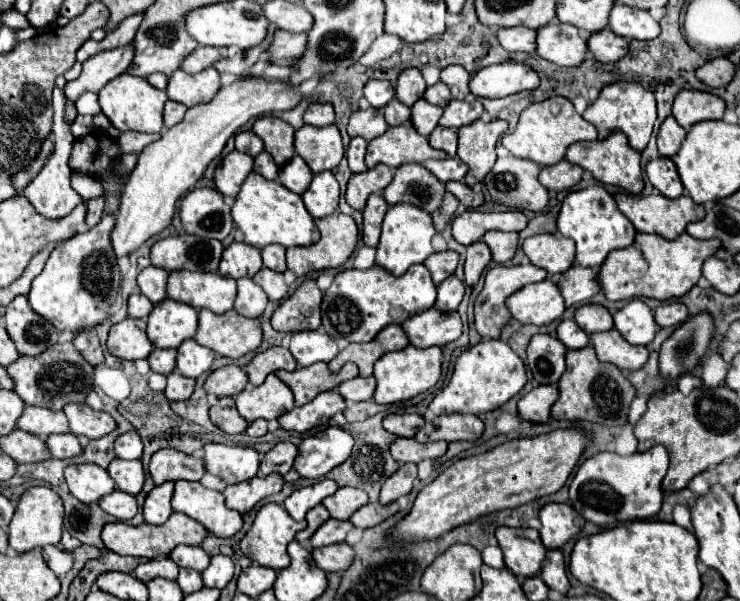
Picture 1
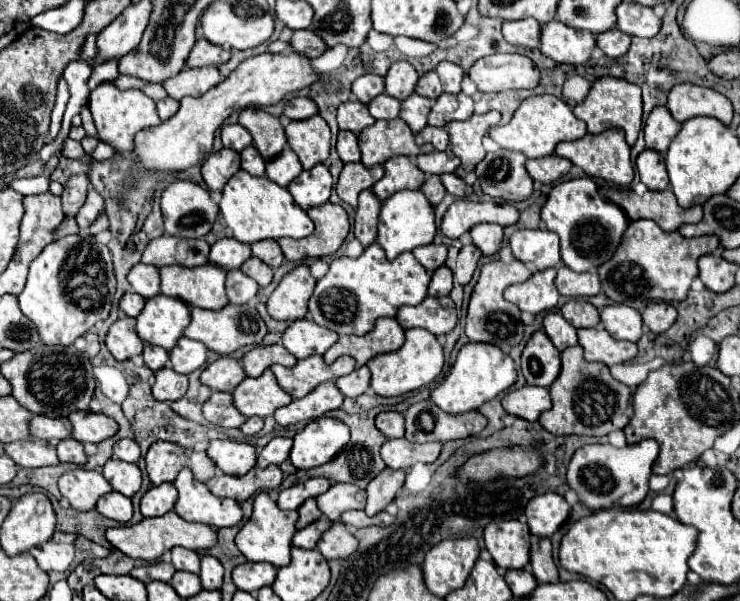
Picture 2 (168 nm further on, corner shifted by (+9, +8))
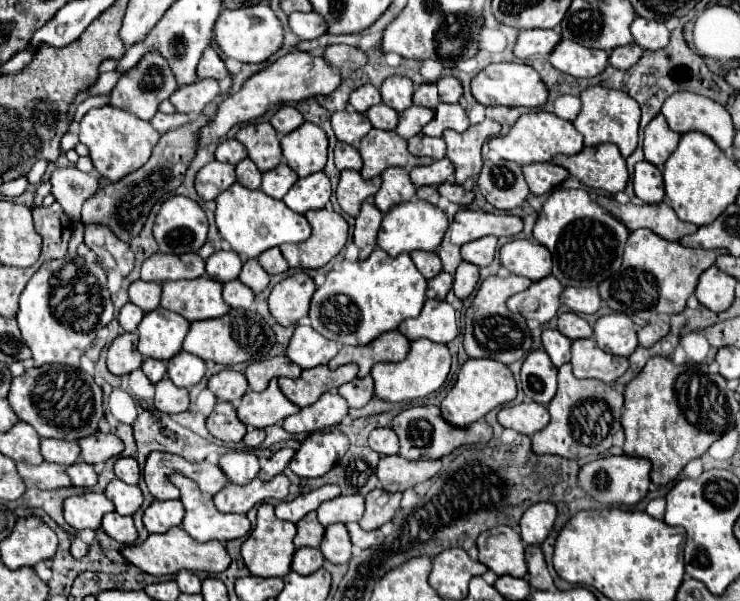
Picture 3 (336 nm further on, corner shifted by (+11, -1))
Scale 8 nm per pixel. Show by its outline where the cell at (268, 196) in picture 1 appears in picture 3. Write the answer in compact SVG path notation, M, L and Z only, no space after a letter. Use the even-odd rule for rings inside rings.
M239 182L231 184L217 196L215 220L223 240L231 244L231 250L237 252L243 260L257 258L261 252L281 246L285 242L301 242L311 236L311 226L305 216L293 212L283 200L271 198L261 190L249 190Z

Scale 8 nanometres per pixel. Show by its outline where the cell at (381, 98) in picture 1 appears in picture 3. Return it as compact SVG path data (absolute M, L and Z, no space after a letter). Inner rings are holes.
M365 84L365 86L359 86L353 90L351 98L349 98L349 104L357 110L357 112L367 112L373 104L379 104L381 102L381 94L375 86L371 84Z

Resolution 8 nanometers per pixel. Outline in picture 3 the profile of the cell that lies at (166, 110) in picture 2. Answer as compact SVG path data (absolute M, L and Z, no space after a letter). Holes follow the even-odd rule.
M157 112L155 118L151 120L151 124L153 124L153 128L159 134L165 134L165 132L169 132L173 128L179 128L179 126L187 124L189 120L191 120L191 116L187 116L187 114L179 114L179 112L175 112L175 114L161 114L161 112Z

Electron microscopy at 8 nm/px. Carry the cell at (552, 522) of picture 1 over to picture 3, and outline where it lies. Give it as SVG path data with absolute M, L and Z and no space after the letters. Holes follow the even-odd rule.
M537 502L529 506L519 522L523 542L529 546L541 544L551 532L555 518L557 518L557 508L549 502Z

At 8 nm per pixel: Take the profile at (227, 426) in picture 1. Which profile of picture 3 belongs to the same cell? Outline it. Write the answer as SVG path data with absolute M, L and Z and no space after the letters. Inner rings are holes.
M217 402L215 410L207 416L207 428L223 442L241 442L245 436L245 424L237 418L231 402Z

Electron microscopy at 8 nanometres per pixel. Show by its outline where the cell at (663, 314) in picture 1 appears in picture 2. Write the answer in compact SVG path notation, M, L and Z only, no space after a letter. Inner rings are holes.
M649 303L643 311L643 323L653 333L663 333L667 327L671 327L677 319L677 309L671 303Z

